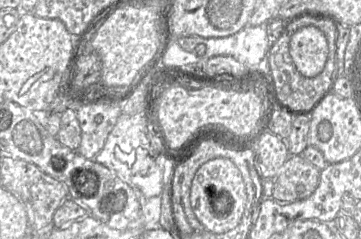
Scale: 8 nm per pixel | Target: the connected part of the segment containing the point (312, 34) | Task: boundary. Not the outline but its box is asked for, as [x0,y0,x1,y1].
[290,25,328,76]

